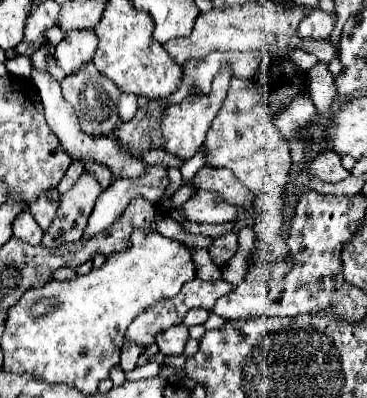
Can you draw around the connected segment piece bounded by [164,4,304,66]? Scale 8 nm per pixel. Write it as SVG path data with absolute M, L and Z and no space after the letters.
M242 4L230 6L226 10L210 10L196 18L190 36L180 36L164 44L164 50L184 66L190 58L204 58L212 50L266 50L272 44L278 48L296 48L298 46L298 22L302 20L298 8L282 8L276 4Z

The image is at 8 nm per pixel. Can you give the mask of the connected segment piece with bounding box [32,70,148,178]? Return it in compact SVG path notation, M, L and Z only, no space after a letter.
M34 70L32 72L32 82L34 86L38 88L38 94L42 98L42 104L44 104L44 112L46 112L46 122L50 126L50 130L58 136L62 148L66 148L66 152L74 158L74 160L80 160L80 162L96 162L96 164L104 164L112 170L114 176L118 178L138 178L146 172L148 164L142 160L142 158L134 158L130 156L126 150L120 148L120 144L114 140L114 138L108 138L108 136L102 136L102 138L92 138L92 136L86 136L82 130L80 130L80 124L78 124L78 118L72 114L72 108L70 104L64 102L62 98L62 92L60 92L60 84L48 74L48 72L38 72Z

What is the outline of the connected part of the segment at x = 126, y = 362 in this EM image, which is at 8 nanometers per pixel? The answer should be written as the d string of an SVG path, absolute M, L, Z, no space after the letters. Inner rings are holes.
M124 342L124 348L122 348L122 370L128 372L128 370L134 370L136 368L136 362L138 362L138 356L144 352L144 348L140 346L134 346L130 342Z

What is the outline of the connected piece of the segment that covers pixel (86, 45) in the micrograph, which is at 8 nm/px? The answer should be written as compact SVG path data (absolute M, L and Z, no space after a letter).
M92 30L68 32L64 40L56 46L56 52L54 52L56 66L62 68L64 74L78 72L84 64L92 62L96 44L98 44L98 38Z

